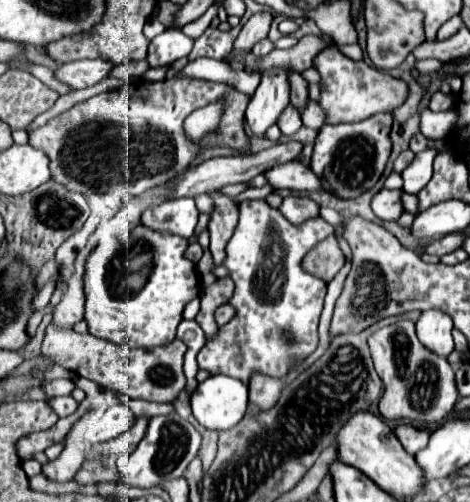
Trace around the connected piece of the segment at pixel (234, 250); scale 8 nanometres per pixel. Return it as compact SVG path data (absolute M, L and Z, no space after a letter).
M245 200L239 216L239 224L235 228L235 234L227 242L227 256L223 260L223 266L229 270L231 280L235 282L235 292L229 300L229 304L235 308L235 316L229 324L219 328L219 334L215 340L209 340L201 352L197 354L197 362L203 370L209 370L211 374L227 374L249 382L249 376L259 370L267 376L285 378L287 376L287 348L283 340L283 332L295 332L295 344L299 344L299 352L303 356L309 356L317 348L317 324L323 310L323 298L327 292L327 284L309 274L303 268L303 258L327 236L335 234L335 228L325 222L323 218L311 218L303 224L291 224L283 218L283 214L277 208L271 208L265 200Z

